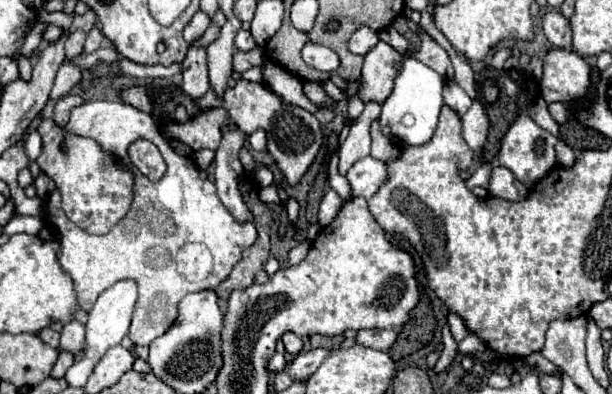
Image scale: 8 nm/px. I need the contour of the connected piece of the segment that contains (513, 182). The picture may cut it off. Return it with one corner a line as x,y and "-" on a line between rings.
494,164
492,166
492,174
490,174
490,184
488,184
488,192
492,196
498,198
506,198
506,200
522,200
528,194
528,188
504,166

